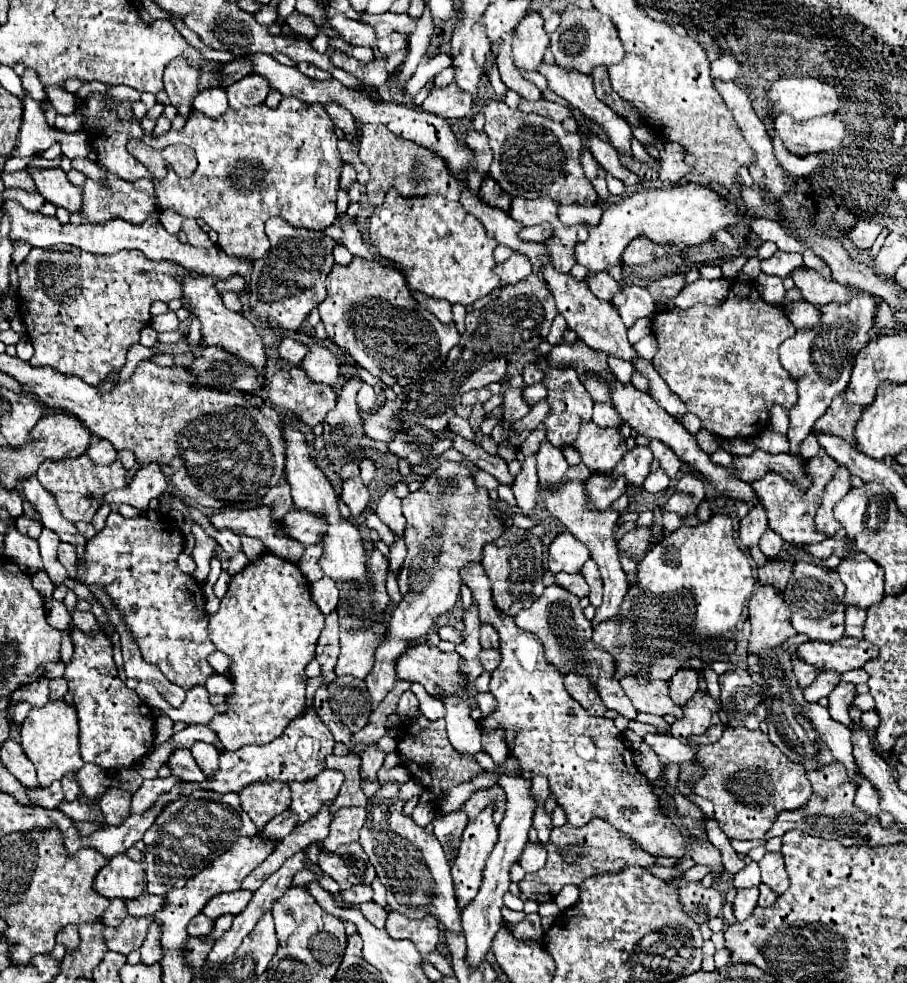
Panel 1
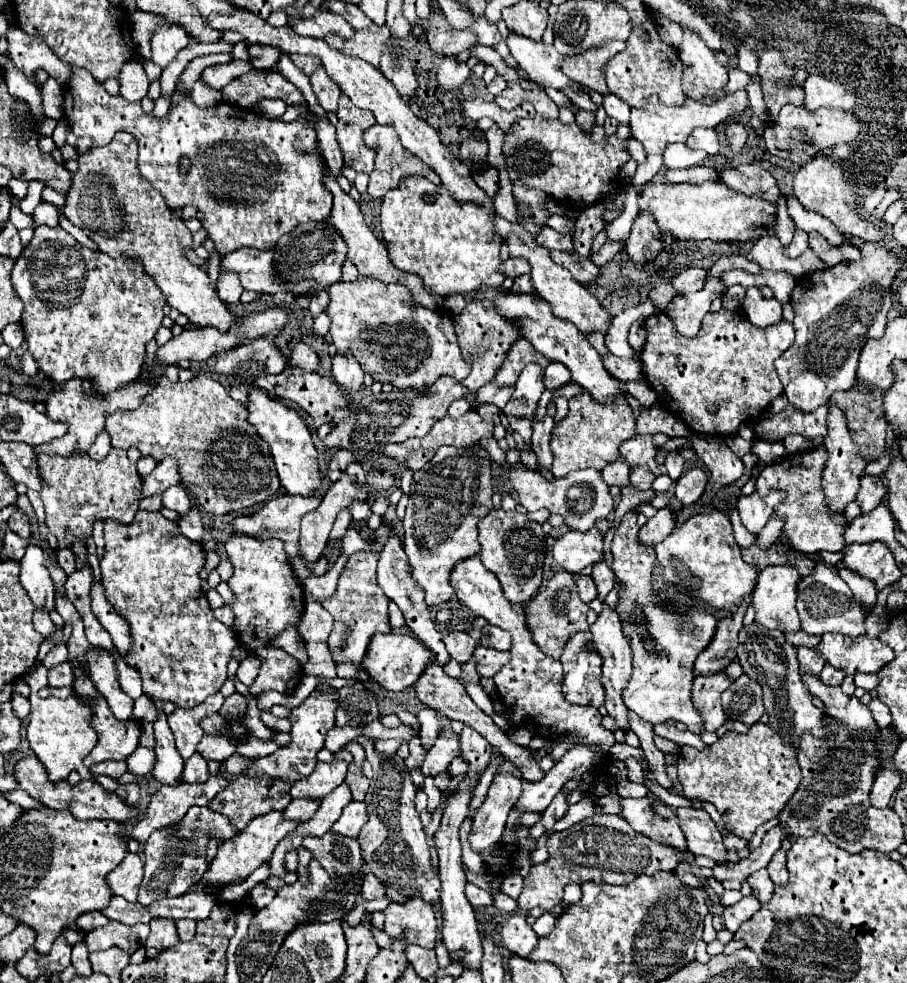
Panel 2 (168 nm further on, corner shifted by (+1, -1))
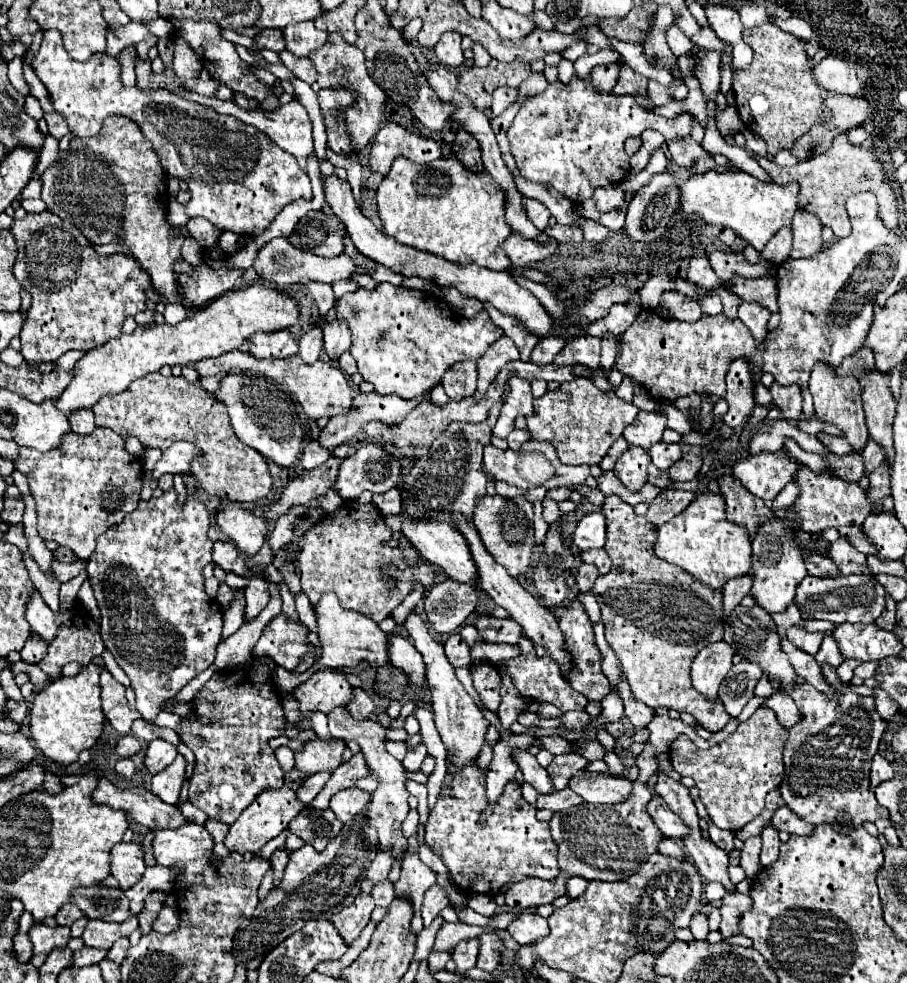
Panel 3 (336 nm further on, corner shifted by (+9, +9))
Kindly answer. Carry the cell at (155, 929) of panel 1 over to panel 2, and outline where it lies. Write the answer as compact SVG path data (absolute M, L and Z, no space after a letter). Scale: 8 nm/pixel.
M153 919L149 923L149 927L151 927L151 933L145 941L145 951L147 951L149 959L157 957L157 953L161 953L163 949L169 949L169 947L181 943L181 939L177 937L175 921L171 921L171 919Z

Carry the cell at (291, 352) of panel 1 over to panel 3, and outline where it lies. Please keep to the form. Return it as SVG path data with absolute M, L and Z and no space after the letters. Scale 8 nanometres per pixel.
M313 327L309 333L305 333L299 341L299 357L305 363L315 363L321 355L323 343L321 343L321 329Z

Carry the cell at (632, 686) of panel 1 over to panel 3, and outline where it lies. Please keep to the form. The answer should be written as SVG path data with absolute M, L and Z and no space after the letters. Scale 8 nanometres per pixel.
M609 495L603 505L603 513L607 517L607 543L605 551L609 553L613 567L607 575L601 575L597 583L593 585L591 593L597 597L597 603L603 613L603 625L605 625L605 639L615 651L615 655L621 661L623 675L631 685L631 691L637 701L645 703L651 709L667 707L675 709L679 713L687 711L695 717L695 721L711 731L721 731L727 721L731 719L719 701L705 699L699 691L693 689L689 669L695 659L695 655L707 647L709 643L723 639L723 589L711 589L705 587L701 581L693 579L687 571L681 571L681 567L675 567L663 559L659 559L653 551L653 543L657 541L657 529L647 521L645 515L637 515L629 503L625 503L617 495Z

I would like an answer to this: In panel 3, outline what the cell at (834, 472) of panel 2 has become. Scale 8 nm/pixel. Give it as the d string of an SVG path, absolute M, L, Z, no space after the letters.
M817 363L817 367L813 367L813 375L809 377L809 391L815 401L817 419L835 423L837 427L841 427L845 431L845 439L851 443L851 447L861 451L865 447L865 443L869 441L869 435L867 435L867 425L865 425L859 381L853 375L841 377L841 375L837 375L837 371L829 371L829 367L825 367L825 363Z

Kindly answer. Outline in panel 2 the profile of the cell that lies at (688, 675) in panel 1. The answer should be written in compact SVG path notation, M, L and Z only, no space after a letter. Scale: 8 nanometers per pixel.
M747 601L741 603L739 609L733 615L727 615L725 619L721 619L717 623L717 631L715 631L713 641L707 645L707 649L703 649L697 655L697 661L693 665L693 677L719 673L735 659L737 635L743 627L741 621L743 621L743 615L745 615L747 607L749 607Z

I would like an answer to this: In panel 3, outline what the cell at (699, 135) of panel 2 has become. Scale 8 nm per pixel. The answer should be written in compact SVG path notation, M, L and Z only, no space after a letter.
M573 75L571 83L561 83L555 81L553 85L549 85L541 95L529 97L513 125L507 131L507 139L511 145L511 153L513 159L517 163L517 169L521 171L521 175L533 183L547 183L551 187L555 187L559 193L563 193L569 201L573 203L583 203L585 199L593 197L593 191L611 183L621 183L627 173L629 173L629 155L625 153L623 145L629 137L641 135L647 127L657 129L661 135L665 135L667 139L677 139L677 137L689 137L691 133L691 115L677 115L675 119L665 119L661 115L649 113L645 109L641 109L633 95L615 95L615 93L601 93L593 83L591 83L591 75L587 75L585 79L581 79L579 75Z

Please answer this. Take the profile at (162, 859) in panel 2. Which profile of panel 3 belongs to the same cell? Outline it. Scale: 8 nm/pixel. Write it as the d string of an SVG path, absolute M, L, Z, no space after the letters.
M163 865L147 867L145 875L131 889L125 891L125 897L131 903L131 913L139 915L147 895L151 891L169 891L175 885L175 879L179 875L181 875L179 869L169 869L169 867L163 867Z

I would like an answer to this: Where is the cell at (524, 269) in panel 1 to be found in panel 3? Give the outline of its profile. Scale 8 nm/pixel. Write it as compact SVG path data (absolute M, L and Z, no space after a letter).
M511 233L505 243L505 253L511 257L511 263L515 267L521 267L521 265L527 265L527 263L533 263L533 261L543 261L545 257L553 255L559 247L557 241L549 241L549 243L541 243L537 239L525 239L523 235L517 235L517 233Z

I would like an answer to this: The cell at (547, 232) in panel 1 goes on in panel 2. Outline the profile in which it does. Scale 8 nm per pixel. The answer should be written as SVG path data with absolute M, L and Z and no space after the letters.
M543 227L541 233L535 237L535 241L537 241L541 247L547 247L547 249L557 249L557 251L573 249L571 237L565 237L565 235L557 233L557 231L551 229L551 227Z

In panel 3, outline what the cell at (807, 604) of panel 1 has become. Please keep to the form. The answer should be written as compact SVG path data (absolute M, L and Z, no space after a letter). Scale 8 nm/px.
M849 575L835 579L805 577L797 587L795 601L815 619L827 619L833 623L873 623L885 611L885 589L873 575Z

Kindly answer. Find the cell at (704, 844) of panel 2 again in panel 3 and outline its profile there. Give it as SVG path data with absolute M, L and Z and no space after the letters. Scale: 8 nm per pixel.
M653 795L653 799L647 803L647 813L665 837L683 839L685 835L689 835L689 827L681 823L681 819L667 807L667 803L659 795Z

